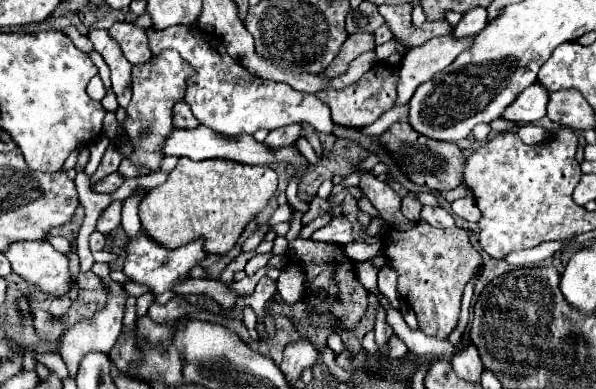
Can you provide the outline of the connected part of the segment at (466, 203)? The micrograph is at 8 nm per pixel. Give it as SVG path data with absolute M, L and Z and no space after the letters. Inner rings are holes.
M456 199L452 203L452 213L466 221L472 221L472 223L478 223L478 219L480 219L480 209L476 207L474 199Z

